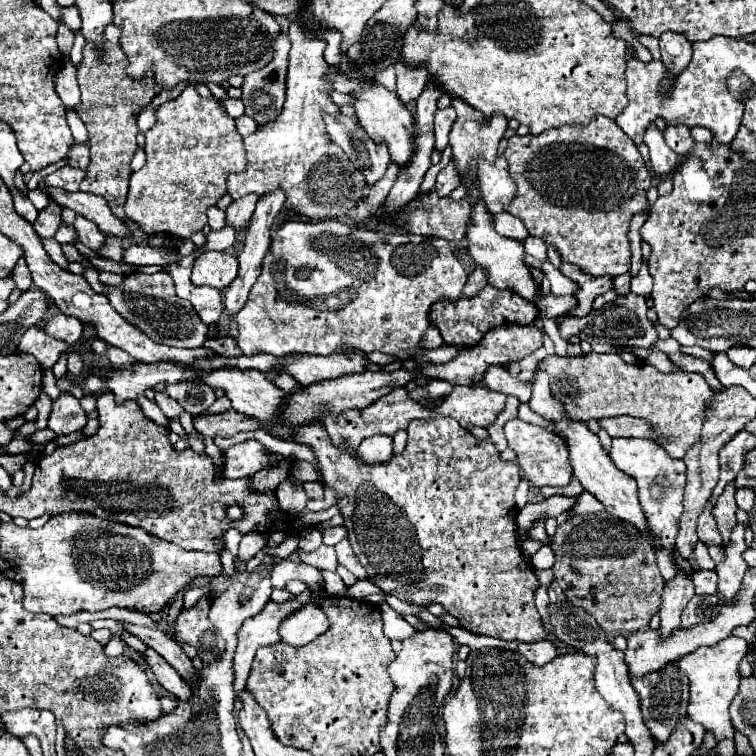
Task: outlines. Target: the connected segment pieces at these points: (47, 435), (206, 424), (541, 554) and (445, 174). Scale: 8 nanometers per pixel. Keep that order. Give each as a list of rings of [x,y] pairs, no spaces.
[[[36,430],[36,432],[32,432],[30,436],[28,436],[28,442],[32,442],[32,444],[46,444],[46,442],[50,442],[50,440],[54,440],[56,438],[56,434],[52,432],[52,430]]]
[[[228,410],[222,414],[206,414],[206,416],[194,416],[192,418],[194,430],[202,436],[232,436],[242,430],[256,430],[262,426],[254,418],[246,418],[244,414],[238,414],[236,410]]]
[[[544,544],[536,556],[532,556],[532,564],[538,568],[538,570],[550,570],[554,566],[554,552],[548,544]]]
[[[450,162],[446,168],[442,168],[438,172],[438,178],[436,178],[436,190],[440,196],[448,196],[454,188],[460,186],[460,178],[458,178],[458,168]]]

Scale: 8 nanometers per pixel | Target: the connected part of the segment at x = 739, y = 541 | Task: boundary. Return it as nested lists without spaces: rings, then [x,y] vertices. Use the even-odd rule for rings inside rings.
[[[736,524],[732,534],[730,534],[730,542],[724,548],[724,562],[716,564],[716,574],[718,574],[718,590],[724,594],[724,602],[730,602],[738,590],[740,590],[740,582],[744,572],[748,570],[742,554],[748,546],[744,544],[744,524]]]

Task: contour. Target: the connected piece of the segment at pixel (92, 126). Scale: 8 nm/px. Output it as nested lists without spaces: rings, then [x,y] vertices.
[[[116,24],[106,26],[104,38],[106,38],[106,50],[102,50],[102,58],[98,58],[98,50],[94,50],[94,46],[90,46],[90,42],[86,42],[86,46],[82,50],[84,58],[76,66],[82,100],[74,110],[80,114],[82,122],[86,124],[88,136],[90,136],[90,164],[86,170],[86,178],[80,184],[80,190],[88,192],[88,194],[102,196],[108,202],[112,214],[118,216],[128,226],[130,236],[118,238],[118,236],[104,234],[106,240],[98,250],[100,258],[108,258],[112,262],[122,262],[122,254],[128,246],[146,242],[146,234],[142,234],[142,230],[138,230],[134,224],[126,222],[124,200],[126,200],[126,192],[128,192],[128,180],[132,174],[130,162],[136,152],[136,134],[138,134],[136,114],[140,112],[142,106],[148,106],[152,102],[156,92],[154,92],[154,78],[150,78],[150,74],[148,74],[148,78],[138,80],[138,78],[130,78],[130,74],[124,72],[126,56],[120,48],[120,30]]]

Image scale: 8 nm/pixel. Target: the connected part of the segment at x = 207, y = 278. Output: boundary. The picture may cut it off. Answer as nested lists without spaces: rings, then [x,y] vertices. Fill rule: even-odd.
[[[202,252],[192,270],[192,282],[196,286],[228,288],[238,274],[238,260],[230,252]]]

